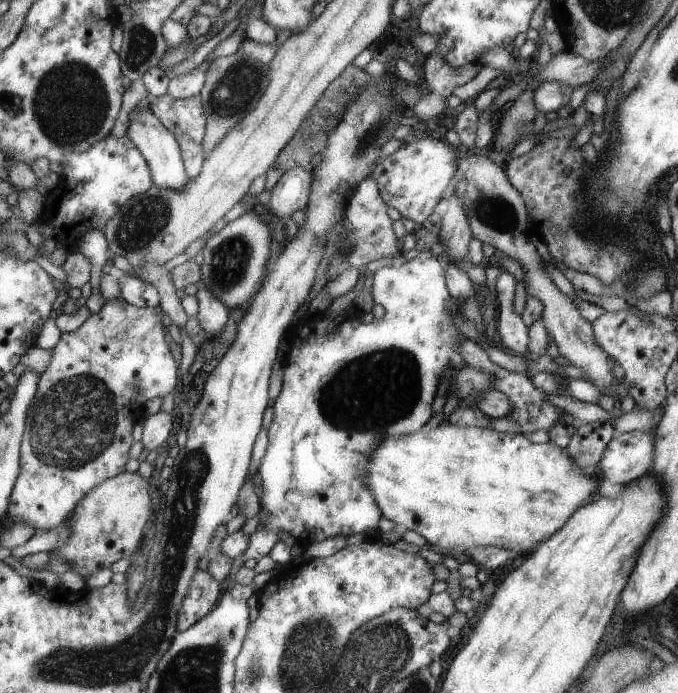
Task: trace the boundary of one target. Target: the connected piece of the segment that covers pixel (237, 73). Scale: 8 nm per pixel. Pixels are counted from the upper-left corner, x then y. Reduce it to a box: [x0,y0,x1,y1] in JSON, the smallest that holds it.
[199,50,268,155]

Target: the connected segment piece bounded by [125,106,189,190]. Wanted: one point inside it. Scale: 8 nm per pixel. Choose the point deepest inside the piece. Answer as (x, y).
(159, 147)

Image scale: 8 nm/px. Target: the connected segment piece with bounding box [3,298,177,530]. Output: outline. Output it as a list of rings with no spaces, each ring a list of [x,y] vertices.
[[[121,298],[109,299],[76,330],[61,333],[29,401],[18,450],[18,475],[3,518],[36,530],[57,527],[86,492],[125,470],[127,450],[133,444],[131,426],[135,414],[149,398],[171,392],[175,382],[177,366],[165,344],[159,305],[136,307]]]

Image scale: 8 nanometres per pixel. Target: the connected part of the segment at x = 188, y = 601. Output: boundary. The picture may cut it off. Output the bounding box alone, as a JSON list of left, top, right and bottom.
[177,568,223,632]

